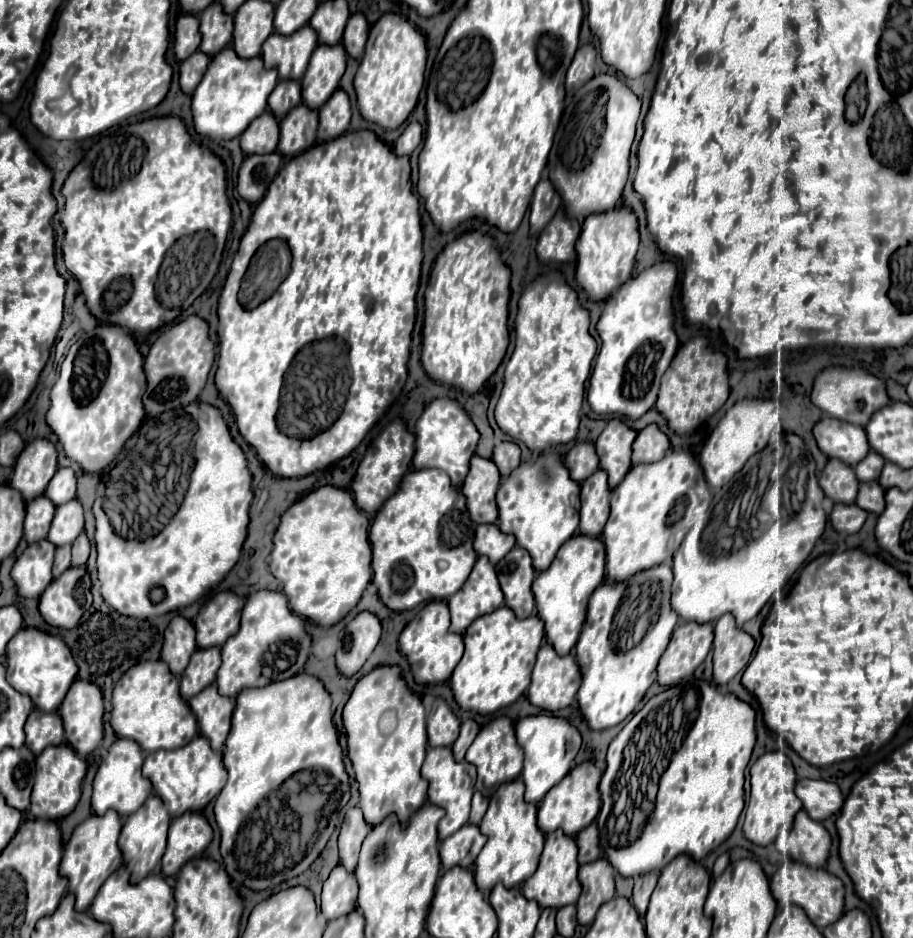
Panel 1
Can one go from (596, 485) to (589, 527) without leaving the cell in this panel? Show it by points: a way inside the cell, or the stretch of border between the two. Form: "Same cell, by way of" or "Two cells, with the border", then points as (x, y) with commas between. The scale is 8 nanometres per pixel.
Same cell, by way of (586, 520)

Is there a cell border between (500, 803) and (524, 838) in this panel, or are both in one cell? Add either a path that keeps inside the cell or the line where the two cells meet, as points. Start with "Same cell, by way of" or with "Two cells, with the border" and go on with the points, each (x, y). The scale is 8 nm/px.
Same cell, by way of (511, 820)

